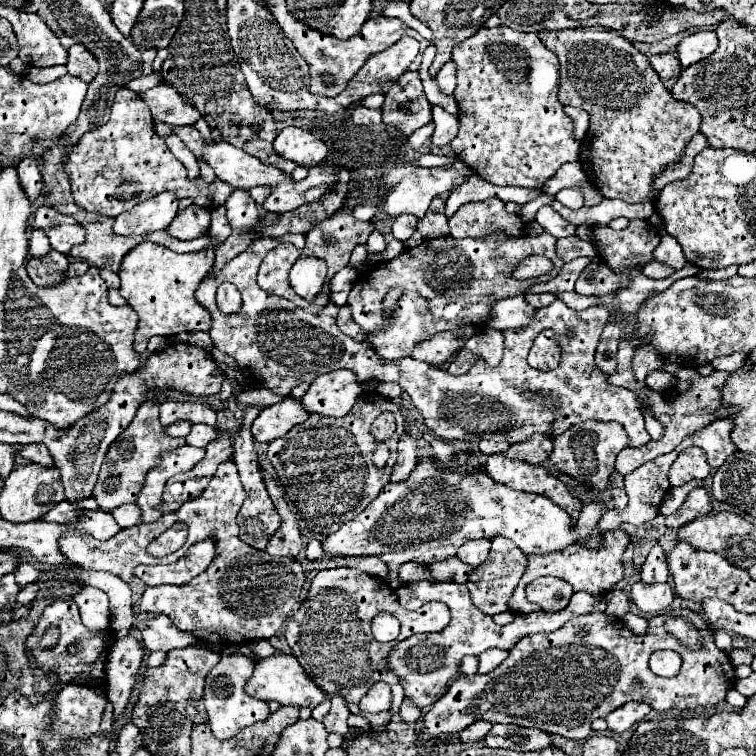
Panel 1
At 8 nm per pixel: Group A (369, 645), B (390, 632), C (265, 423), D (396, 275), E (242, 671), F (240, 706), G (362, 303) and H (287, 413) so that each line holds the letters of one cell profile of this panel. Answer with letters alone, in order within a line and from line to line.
A
B
C H
D G
E F

